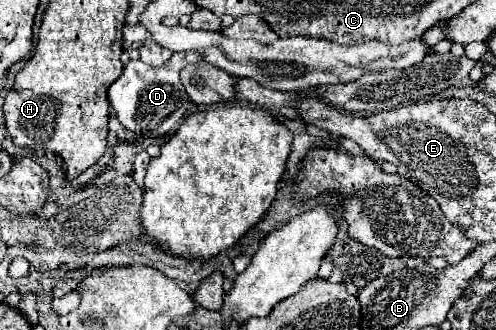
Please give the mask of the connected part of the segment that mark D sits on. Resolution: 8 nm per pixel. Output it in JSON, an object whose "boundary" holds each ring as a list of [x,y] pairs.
{"boundary":[[[175,52],[165,64],[165,68],[153,68],[145,64],[143,60],[131,60],[125,68],[123,74],[109,86],[109,104],[119,118],[119,122],[141,136],[147,138],[161,138],[169,134],[185,116],[191,100],[179,80],[179,70],[187,64],[199,62],[201,56],[197,52]]]}

